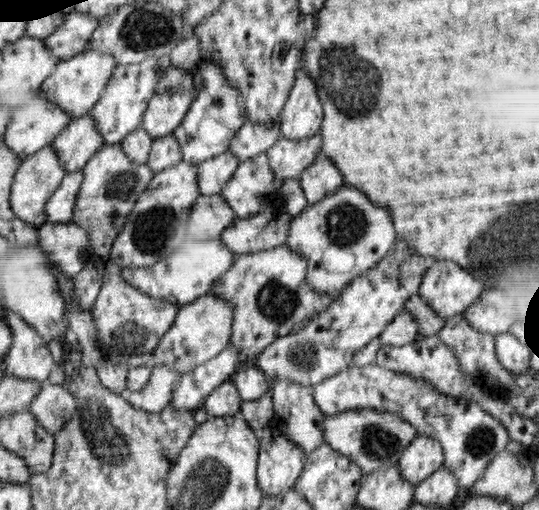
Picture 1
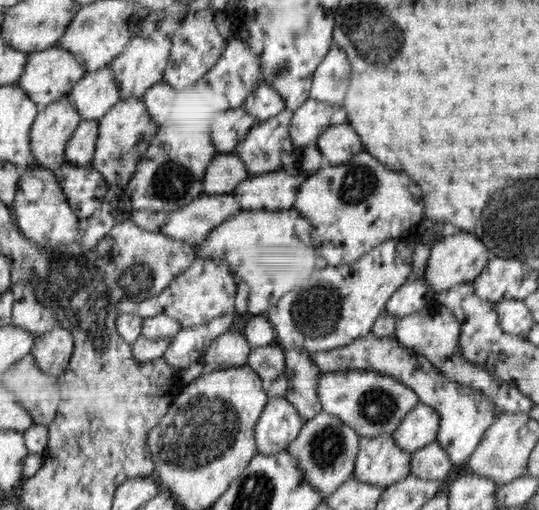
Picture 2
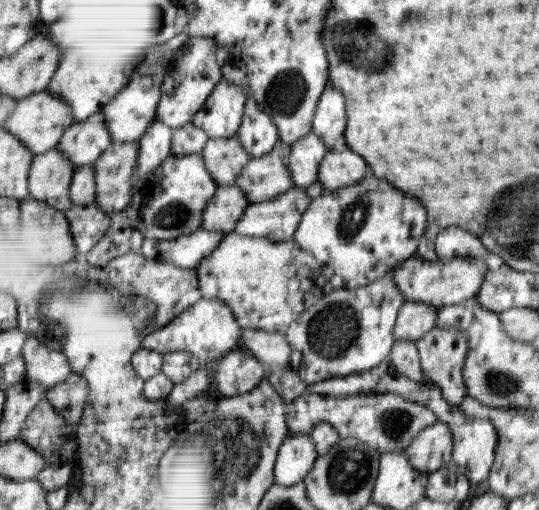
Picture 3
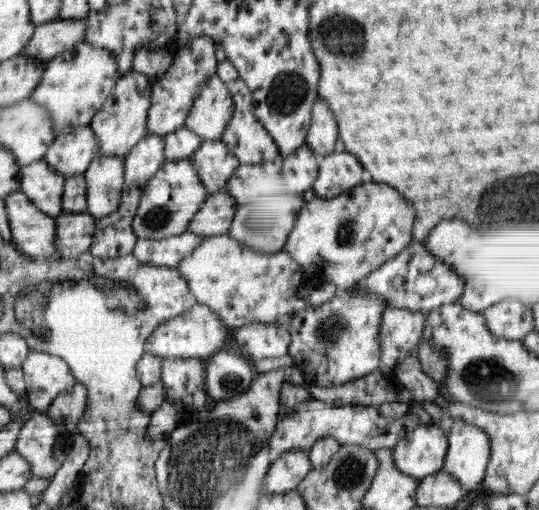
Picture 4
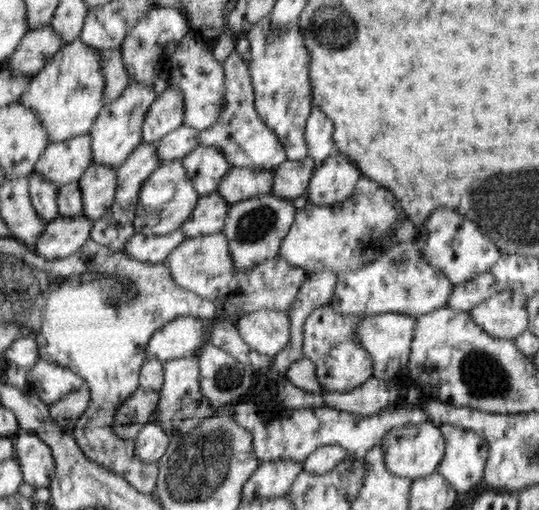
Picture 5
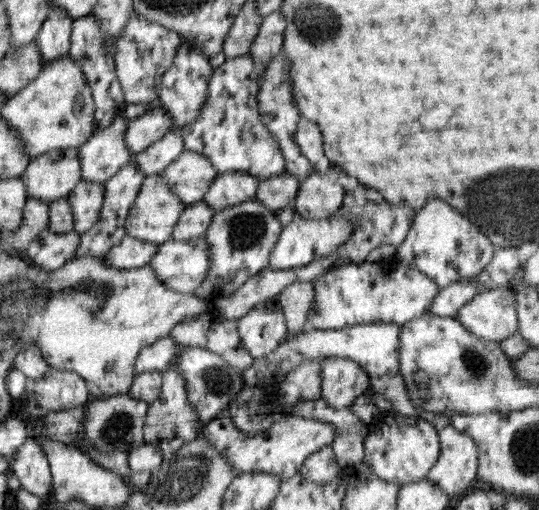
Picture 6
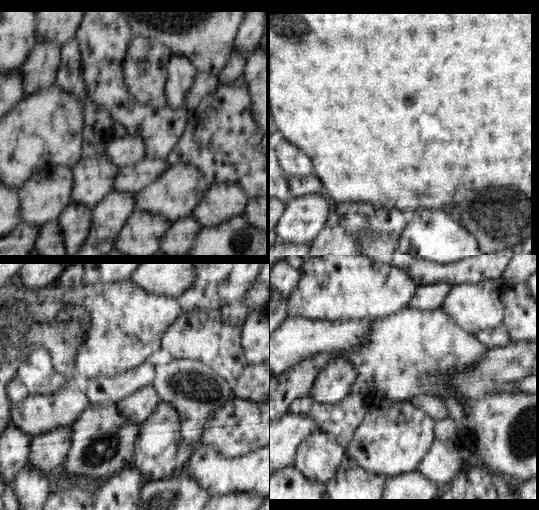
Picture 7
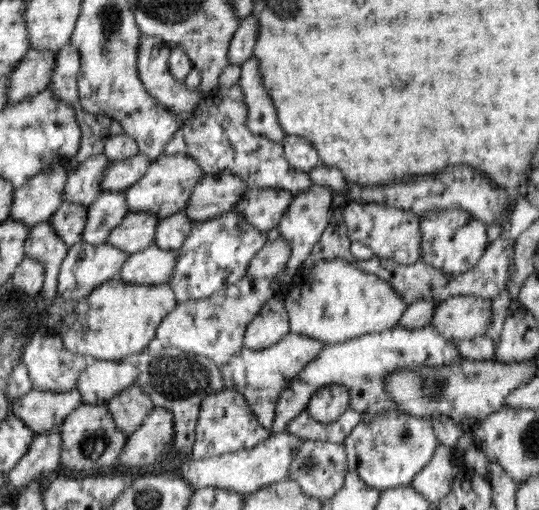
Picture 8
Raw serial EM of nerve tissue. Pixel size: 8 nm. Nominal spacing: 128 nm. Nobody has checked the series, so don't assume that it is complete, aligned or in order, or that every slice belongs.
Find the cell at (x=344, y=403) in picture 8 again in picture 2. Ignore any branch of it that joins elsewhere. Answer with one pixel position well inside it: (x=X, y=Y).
(x=335, y=306)

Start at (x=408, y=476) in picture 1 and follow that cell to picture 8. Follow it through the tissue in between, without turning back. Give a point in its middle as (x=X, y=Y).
(x=388, y=449)

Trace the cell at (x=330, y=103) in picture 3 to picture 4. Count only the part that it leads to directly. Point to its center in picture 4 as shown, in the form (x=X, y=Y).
(x=323, y=133)

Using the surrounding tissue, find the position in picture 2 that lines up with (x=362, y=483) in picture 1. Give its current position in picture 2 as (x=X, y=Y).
(x=366, y=444)

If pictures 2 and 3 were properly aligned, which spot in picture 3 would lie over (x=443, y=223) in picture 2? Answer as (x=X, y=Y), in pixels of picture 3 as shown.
(x=455, y=238)

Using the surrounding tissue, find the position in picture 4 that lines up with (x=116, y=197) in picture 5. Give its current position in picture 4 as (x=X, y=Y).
(x=112, y=201)

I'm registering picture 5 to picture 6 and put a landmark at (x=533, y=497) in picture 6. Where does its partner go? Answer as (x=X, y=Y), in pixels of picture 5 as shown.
(x=534, y=496)

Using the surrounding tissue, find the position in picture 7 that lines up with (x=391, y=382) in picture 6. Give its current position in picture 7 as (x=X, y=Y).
(x=388, y=370)

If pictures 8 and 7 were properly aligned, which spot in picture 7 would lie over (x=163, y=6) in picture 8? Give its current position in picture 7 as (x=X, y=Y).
(x=159, y=17)

